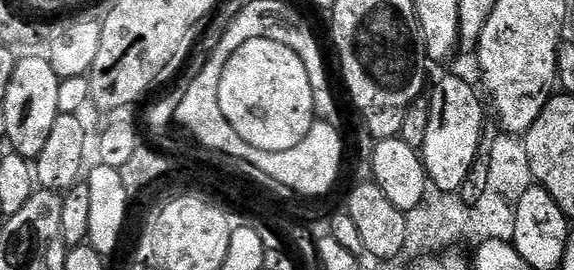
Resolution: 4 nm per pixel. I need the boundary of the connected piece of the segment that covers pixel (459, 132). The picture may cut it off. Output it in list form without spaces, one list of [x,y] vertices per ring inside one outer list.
[[[449,76],[446,80],[439,81],[433,96],[428,97],[429,121],[423,159],[432,187],[441,194],[459,192],[482,151],[481,123],[485,120],[486,109],[478,89],[474,85],[473,88],[467,81],[460,80],[457,76]]]

